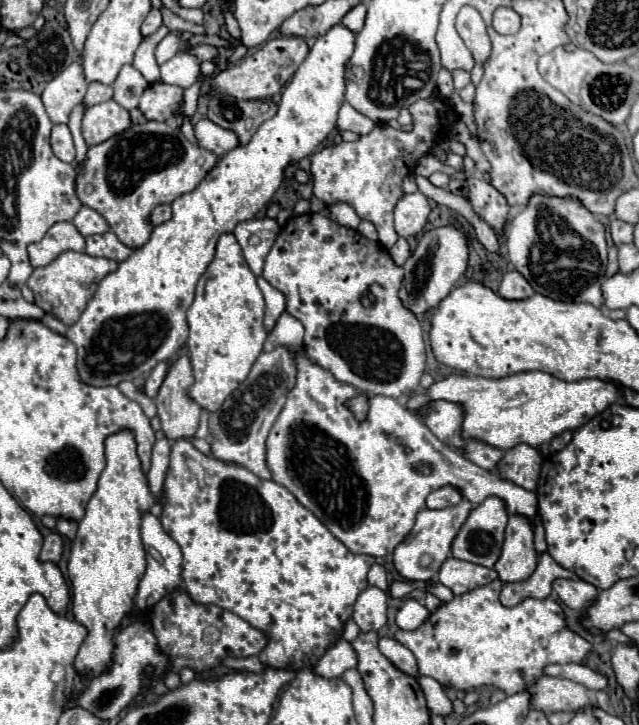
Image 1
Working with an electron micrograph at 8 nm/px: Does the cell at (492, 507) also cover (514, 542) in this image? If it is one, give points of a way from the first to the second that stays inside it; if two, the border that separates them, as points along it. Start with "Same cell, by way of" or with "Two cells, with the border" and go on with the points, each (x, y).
Two cells, with the border (494, 567), (502, 551), (502, 546), (505, 538), (505, 529), (507, 526), (509, 515)

